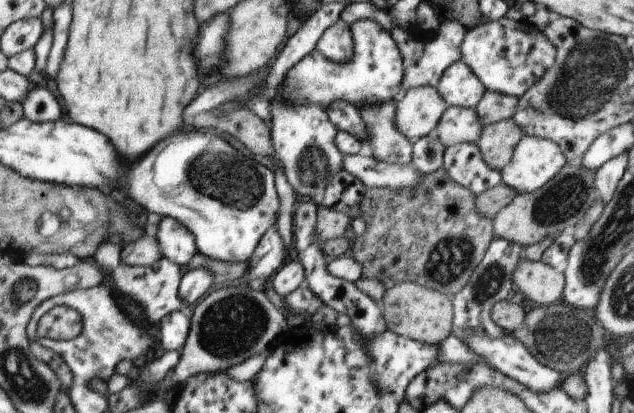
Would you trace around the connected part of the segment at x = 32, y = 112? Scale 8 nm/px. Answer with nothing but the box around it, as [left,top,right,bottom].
[22,86,63,123]

